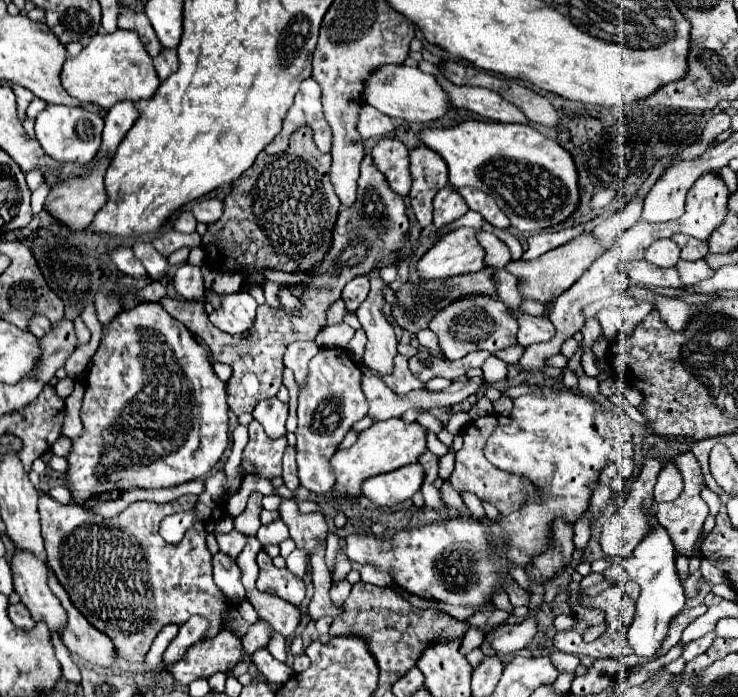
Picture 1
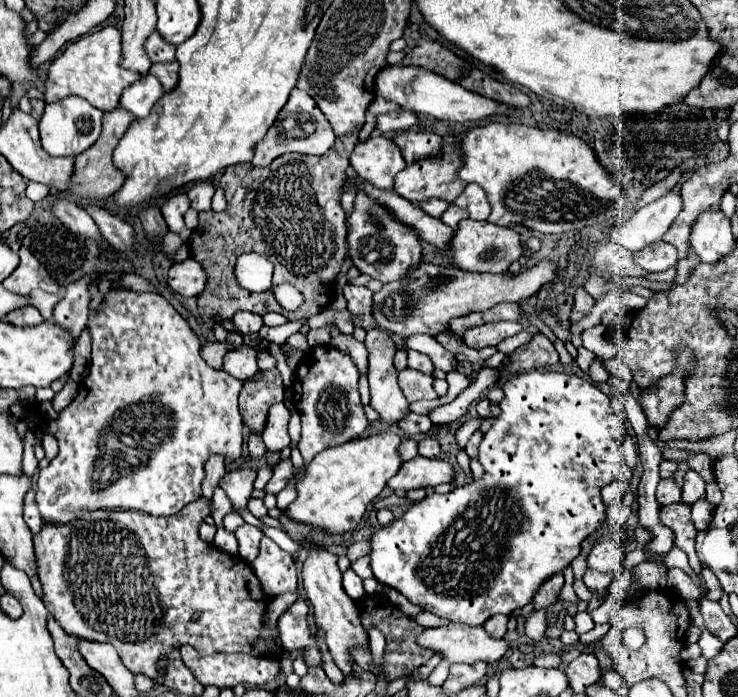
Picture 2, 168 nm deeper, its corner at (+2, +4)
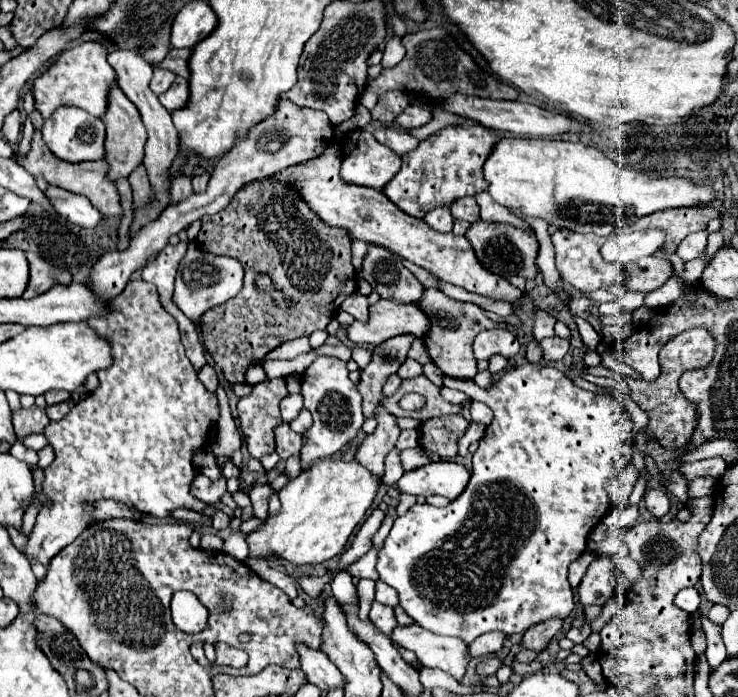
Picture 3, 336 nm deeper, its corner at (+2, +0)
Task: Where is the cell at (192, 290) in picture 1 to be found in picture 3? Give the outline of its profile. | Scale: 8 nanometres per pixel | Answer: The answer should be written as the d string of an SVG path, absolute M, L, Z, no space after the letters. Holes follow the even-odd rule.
M193 243L189 245L187 255L183 257L177 277L175 277L175 293L173 293L173 303L191 319L199 321L201 313L207 309L221 305L235 297L243 285L243 267L237 259L233 257L217 257L211 253L205 253L197 249Z

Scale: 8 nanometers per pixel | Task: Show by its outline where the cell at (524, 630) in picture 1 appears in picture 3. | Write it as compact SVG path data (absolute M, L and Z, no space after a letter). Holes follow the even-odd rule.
M419 625L395 627L391 639L401 647L411 649L421 665L443 669L457 681L465 675L471 661L469 645L463 639L435 635Z

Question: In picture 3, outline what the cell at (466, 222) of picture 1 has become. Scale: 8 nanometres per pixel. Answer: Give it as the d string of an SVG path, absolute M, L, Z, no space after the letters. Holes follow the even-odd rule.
M503 137L489 153L483 175L489 183L489 195L499 205L517 209L525 217L539 217L553 229L603 237L647 213L715 201L711 187L697 187L679 177L651 179L617 165L595 147L571 141Z

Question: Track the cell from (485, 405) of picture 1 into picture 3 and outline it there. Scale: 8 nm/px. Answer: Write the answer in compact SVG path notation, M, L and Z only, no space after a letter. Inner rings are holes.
M427 289L421 297L421 307L431 319L431 329L425 335L425 345L433 363L443 371L443 375L457 379L473 379L477 375L477 363L471 351L471 343L477 333L485 329L493 329L493 321L483 315L483 311L475 303L463 303L447 297L441 291Z

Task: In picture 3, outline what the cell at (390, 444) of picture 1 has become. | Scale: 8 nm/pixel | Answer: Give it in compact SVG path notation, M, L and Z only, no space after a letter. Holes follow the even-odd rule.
M337 457L315 463L279 491L281 511L267 517L259 531L249 533L249 555L279 555L299 567L325 563L343 551L353 529L363 521L367 509L371 507L379 487L381 477L365 469L357 459L345 461Z

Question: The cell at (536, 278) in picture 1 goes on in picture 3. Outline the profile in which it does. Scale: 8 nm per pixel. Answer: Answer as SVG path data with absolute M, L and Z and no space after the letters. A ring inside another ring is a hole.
M379 299L369 307L369 321L353 321L347 327L347 337L361 345L379 345L397 335L425 337L429 331L429 317L421 309L419 301L399 303L395 299Z

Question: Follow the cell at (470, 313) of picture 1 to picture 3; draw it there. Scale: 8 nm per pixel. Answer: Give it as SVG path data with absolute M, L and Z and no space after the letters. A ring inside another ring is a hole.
M491 329L483 331L473 341L475 359L489 359L495 353L513 357L519 351L519 341L509 329Z

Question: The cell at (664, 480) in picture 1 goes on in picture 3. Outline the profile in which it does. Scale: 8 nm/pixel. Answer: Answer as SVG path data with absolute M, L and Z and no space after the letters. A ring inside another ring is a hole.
M663 489L647 491L643 501L645 501L645 507L649 509L649 513L655 519L663 519L669 513L669 509L671 509L671 499L669 499L669 495Z

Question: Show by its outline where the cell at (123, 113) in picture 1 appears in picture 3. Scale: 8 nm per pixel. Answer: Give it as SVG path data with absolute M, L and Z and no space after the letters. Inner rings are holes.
M155 69L153 79L151 79L151 91L153 91L155 95L165 93L165 91L169 89L169 85L173 83L173 77L175 77L175 73L171 73L171 71L167 71L167 69Z

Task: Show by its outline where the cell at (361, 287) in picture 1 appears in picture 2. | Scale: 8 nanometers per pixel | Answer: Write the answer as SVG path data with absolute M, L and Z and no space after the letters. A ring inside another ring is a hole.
M343 287L343 297L347 299L347 309L353 315L371 315L371 297L373 293L367 287Z

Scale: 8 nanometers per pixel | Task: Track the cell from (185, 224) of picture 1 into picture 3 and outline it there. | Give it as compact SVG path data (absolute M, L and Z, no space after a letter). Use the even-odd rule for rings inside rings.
M179 175L173 183L171 183L171 191L169 191L169 199L171 199L171 205L187 199L191 195L191 177L183 177Z

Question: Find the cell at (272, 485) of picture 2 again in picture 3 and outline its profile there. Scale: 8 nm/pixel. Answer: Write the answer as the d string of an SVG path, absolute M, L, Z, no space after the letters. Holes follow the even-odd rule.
M269 483L265 485L255 485L253 491L251 491L251 503L253 503L253 511L255 511L255 517L257 519L267 519L267 503L269 503L269 497L277 493Z

